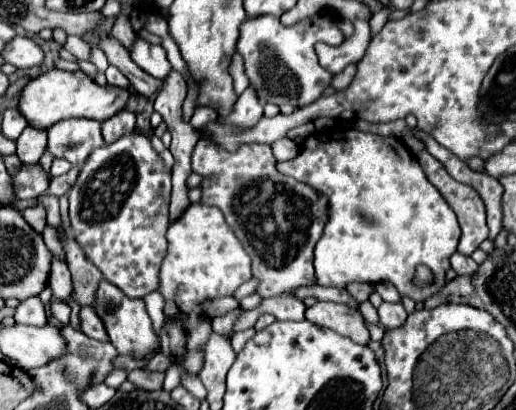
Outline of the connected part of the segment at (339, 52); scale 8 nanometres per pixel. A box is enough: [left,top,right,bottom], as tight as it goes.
[317,20,371,74]

